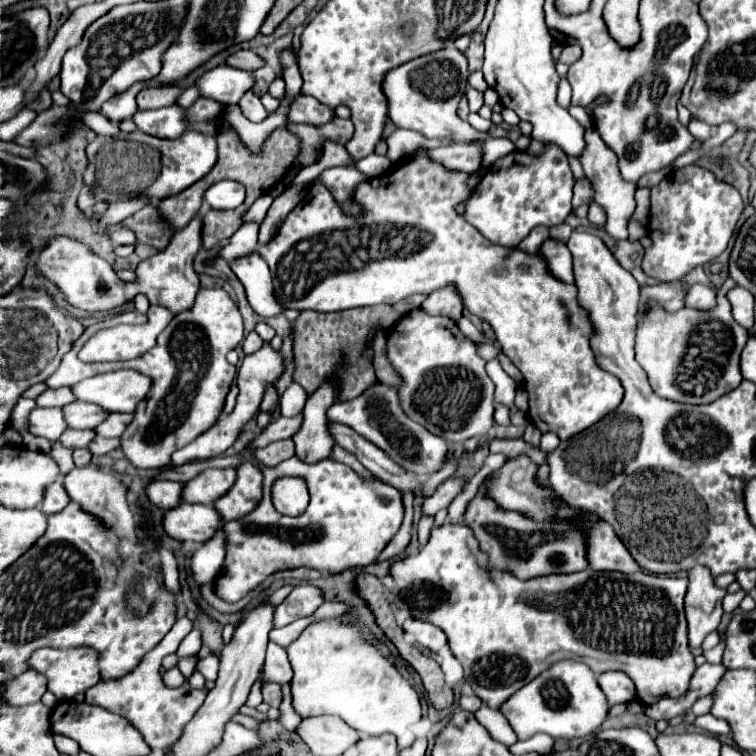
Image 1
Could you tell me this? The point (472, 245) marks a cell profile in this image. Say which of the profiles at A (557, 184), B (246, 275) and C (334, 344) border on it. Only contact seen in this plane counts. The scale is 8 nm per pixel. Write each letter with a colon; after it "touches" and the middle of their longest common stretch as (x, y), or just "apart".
A: touches (486, 237)
B: touches (272, 280)
C: touches (347, 309)

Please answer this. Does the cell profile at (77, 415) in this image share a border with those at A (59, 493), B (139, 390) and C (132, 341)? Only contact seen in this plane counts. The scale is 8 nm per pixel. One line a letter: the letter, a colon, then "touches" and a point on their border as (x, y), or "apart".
A: apart
B: touches (95, 403)
C: apart

